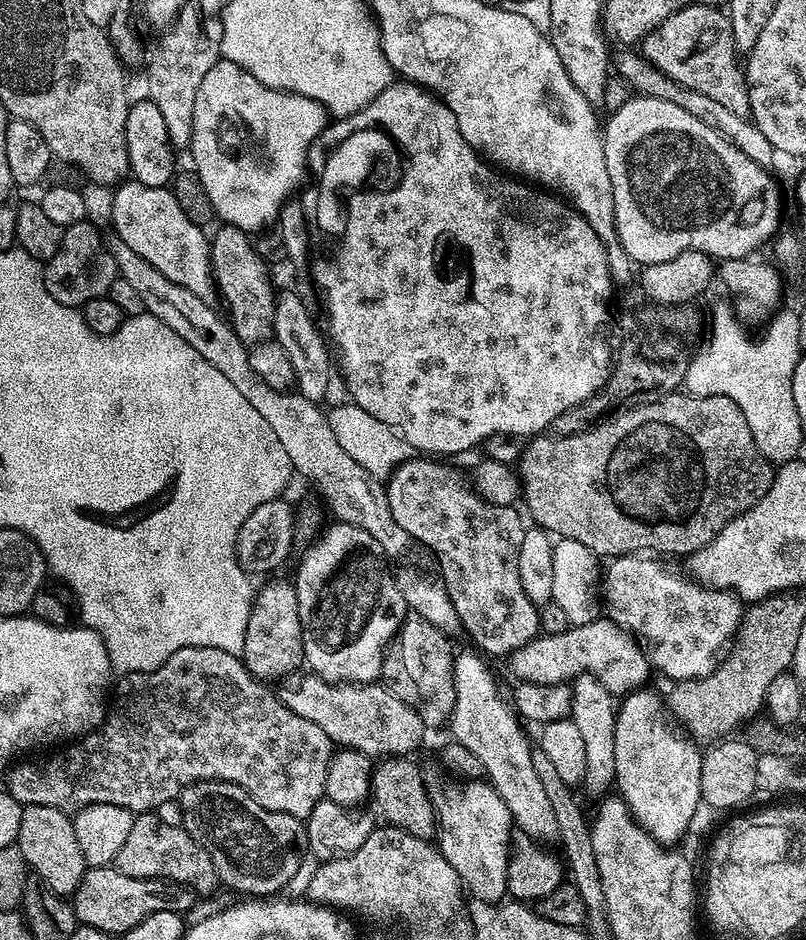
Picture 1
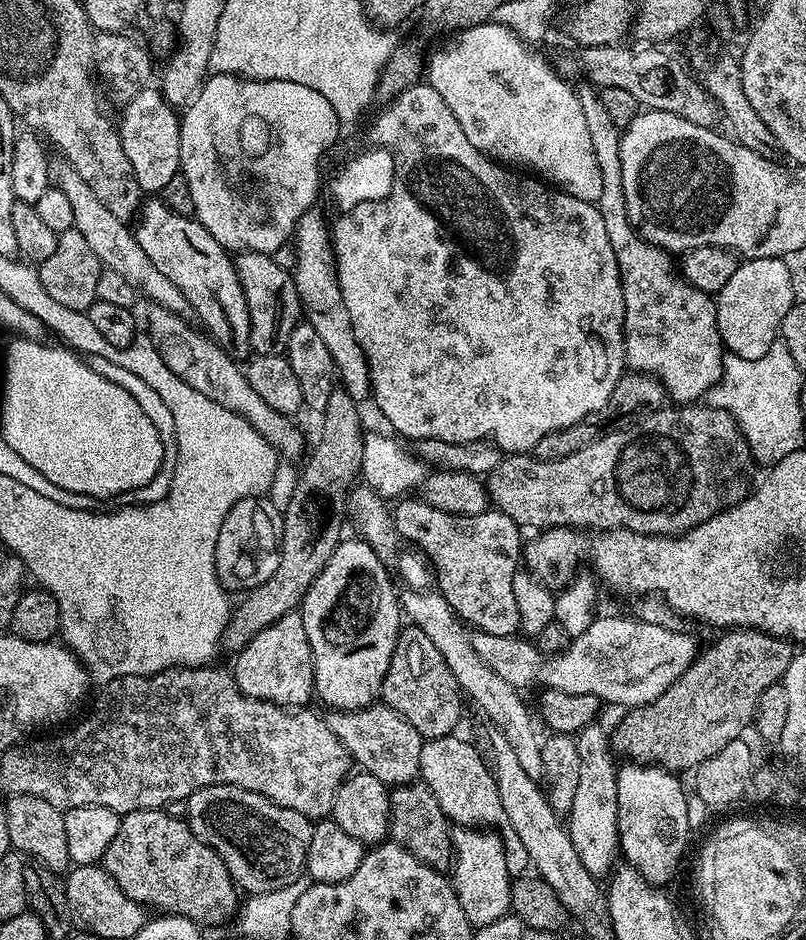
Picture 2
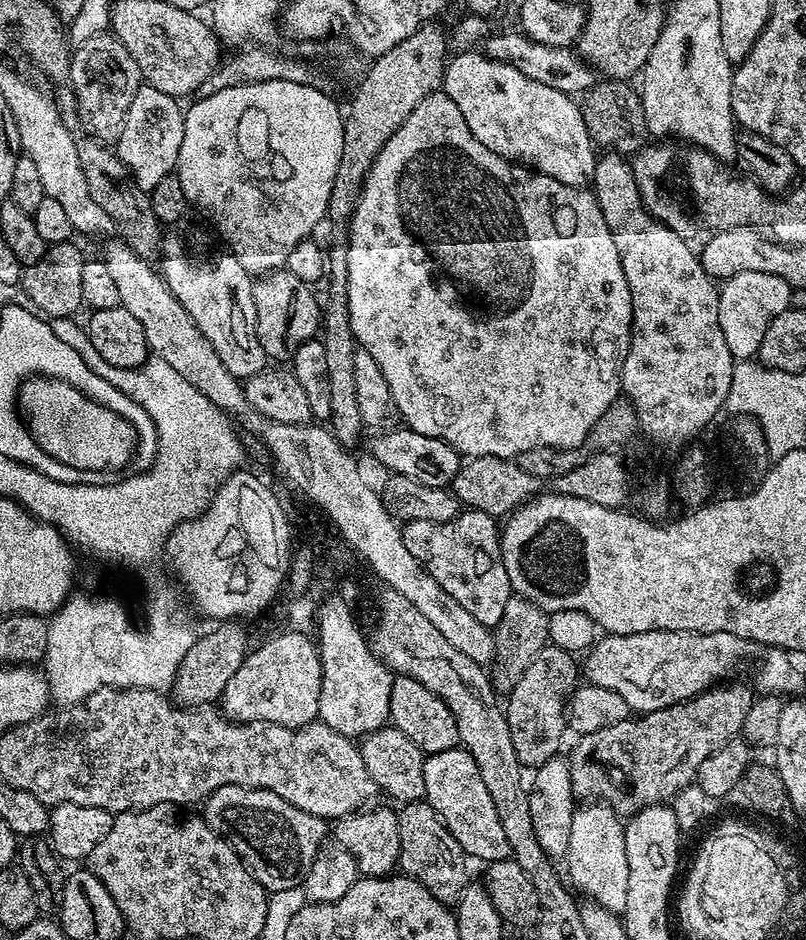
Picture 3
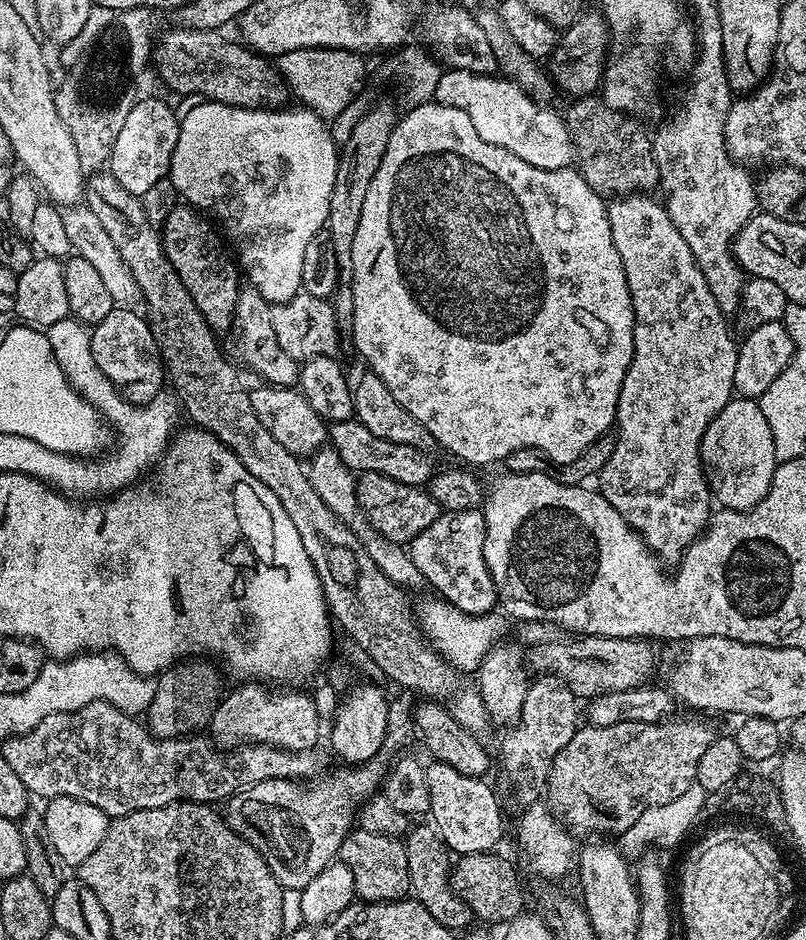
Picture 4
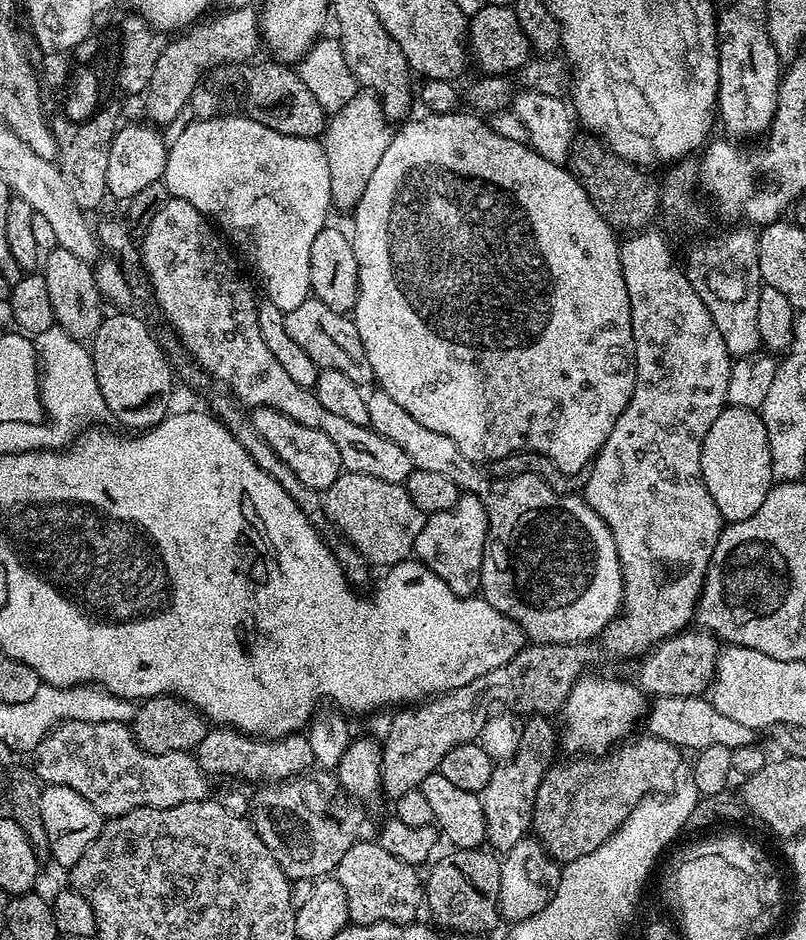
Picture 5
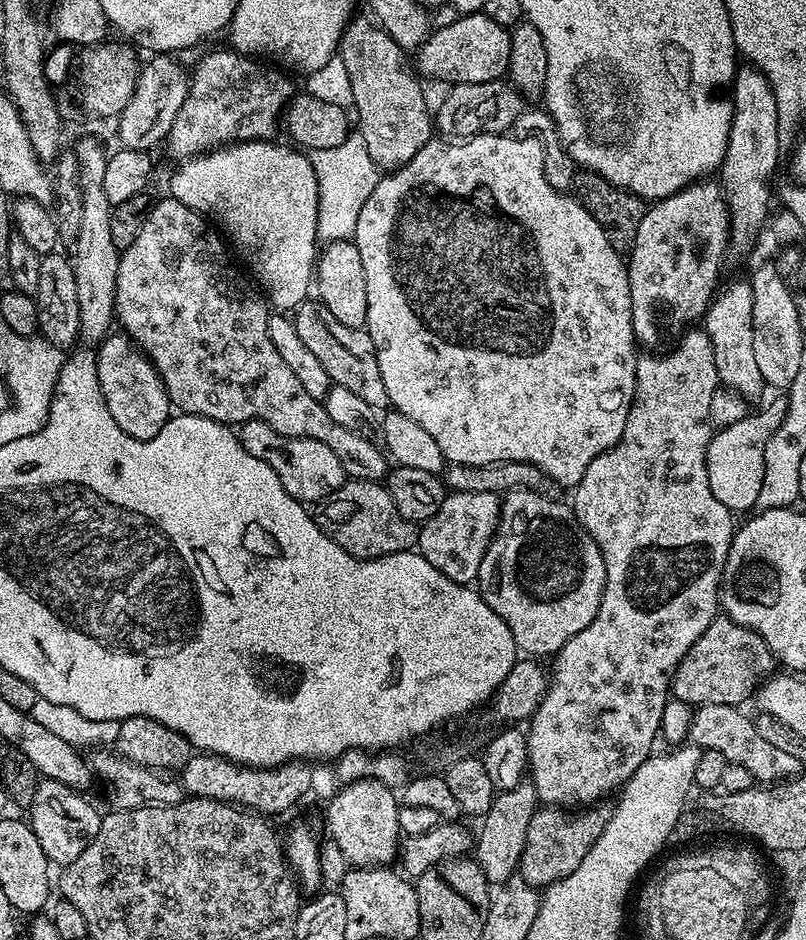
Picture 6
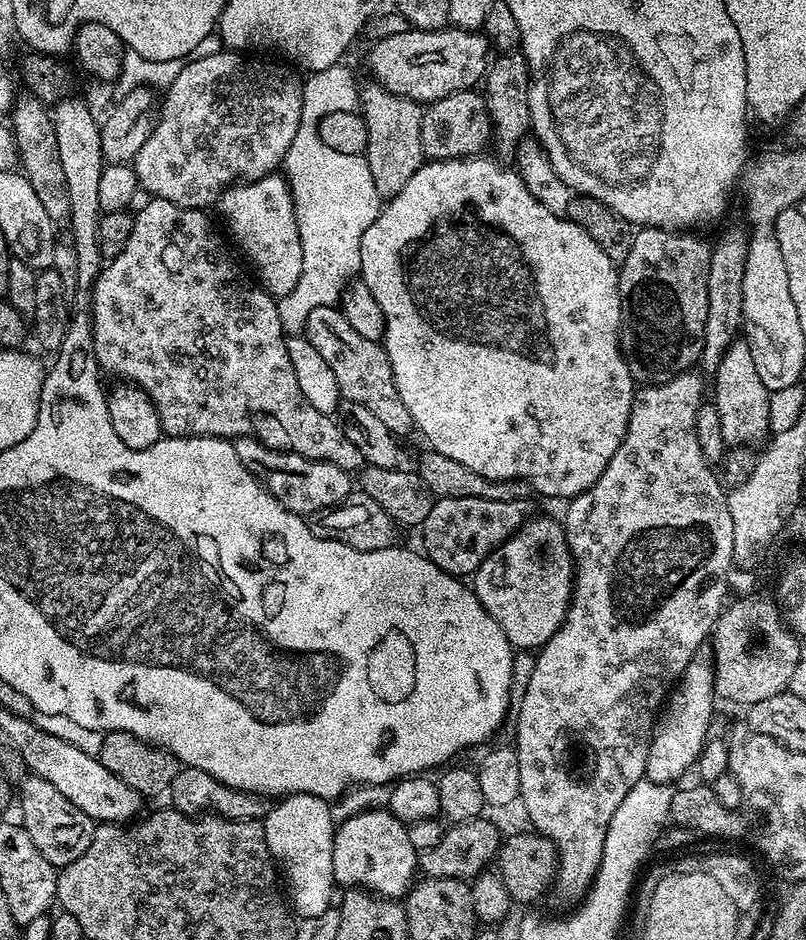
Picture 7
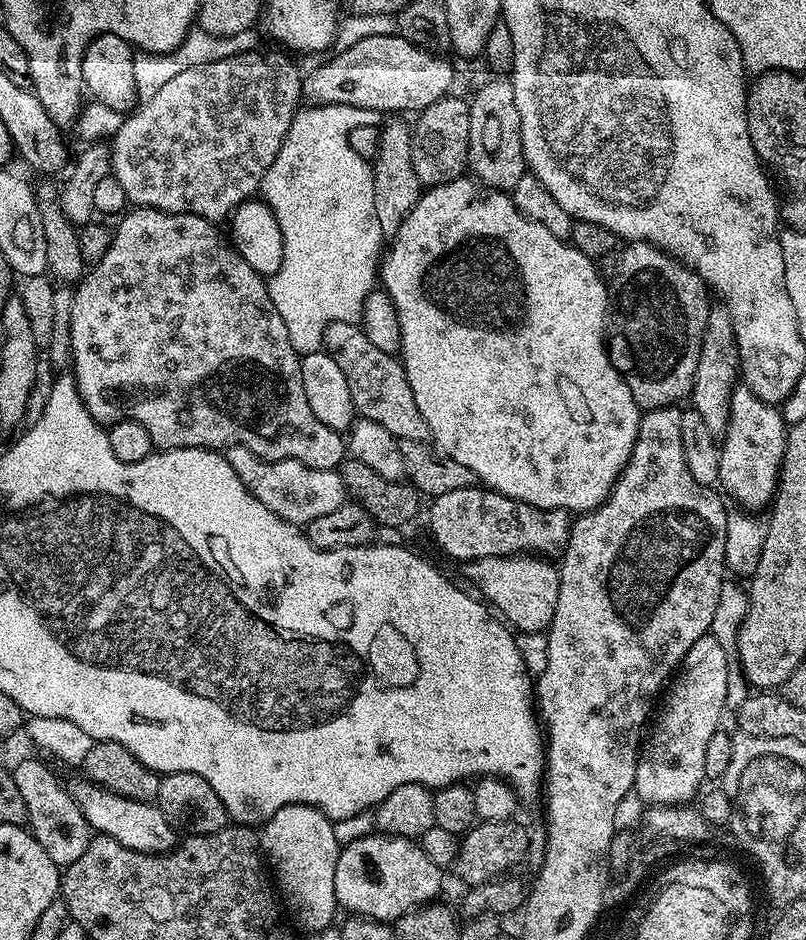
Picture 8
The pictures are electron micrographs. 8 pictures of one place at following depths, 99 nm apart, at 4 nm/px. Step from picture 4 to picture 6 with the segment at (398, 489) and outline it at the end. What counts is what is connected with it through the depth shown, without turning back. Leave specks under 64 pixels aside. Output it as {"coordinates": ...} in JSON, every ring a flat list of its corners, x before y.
{"coordinates":[[345,479,338,490,318,501,314,519,326,538,338,542,342,550,360,560,407,552,418,544,417,525,398,514,398,506,394,506,394,498,390,498,387,487,374,480]]}

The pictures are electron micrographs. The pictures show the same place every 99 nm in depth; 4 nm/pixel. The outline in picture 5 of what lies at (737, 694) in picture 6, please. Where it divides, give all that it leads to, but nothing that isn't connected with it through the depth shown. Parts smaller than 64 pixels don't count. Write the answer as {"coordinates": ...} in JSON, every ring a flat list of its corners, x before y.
{"coordinates":[[685,630,668,640,659,641,643,653,640,664,638,687,649,697,657,696,704,696,716,676,718,640,707,630]]}

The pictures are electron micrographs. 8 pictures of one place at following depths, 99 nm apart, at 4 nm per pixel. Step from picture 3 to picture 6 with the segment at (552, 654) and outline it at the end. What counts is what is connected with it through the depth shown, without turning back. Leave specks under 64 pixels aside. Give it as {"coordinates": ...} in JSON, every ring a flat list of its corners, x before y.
{"coordinates":[[521,782,510,791,499,791,485,816,481,817,480,832,474,842,474,859,486,874,489,885,499,886,508,883,519,869,522,848,525,845,526,830,530,818,538,807,536,791,530,782]]}

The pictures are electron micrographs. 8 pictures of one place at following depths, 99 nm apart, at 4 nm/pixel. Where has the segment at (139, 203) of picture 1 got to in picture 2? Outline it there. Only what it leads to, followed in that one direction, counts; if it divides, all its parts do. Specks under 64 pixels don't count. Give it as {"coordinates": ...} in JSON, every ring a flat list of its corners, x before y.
{"coordinates":[[151,197,137,215,134,231,136,241,150,262,182,290,192,312,204,323,203,331,233,358,247,357,250,346,250,314,246,294,242,294,236,265,228,250,216,242,213,235,193,217,178,215,166,207,163,199]]}

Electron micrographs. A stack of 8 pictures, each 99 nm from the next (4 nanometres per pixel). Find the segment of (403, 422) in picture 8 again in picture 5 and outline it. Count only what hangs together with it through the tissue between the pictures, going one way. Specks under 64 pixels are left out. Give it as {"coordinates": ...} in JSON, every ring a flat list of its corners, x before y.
{"coordinates":[[309,298,302,302,302,306,285,312,284,321,290,338,294,338,306,354,310,354,317,369,342,370,350,382,361,386,373,383,370,358,366,358,366,346,362,346,362,338,358,338,358,326,351,315,330,310,330,306,324,305,321,300]]}

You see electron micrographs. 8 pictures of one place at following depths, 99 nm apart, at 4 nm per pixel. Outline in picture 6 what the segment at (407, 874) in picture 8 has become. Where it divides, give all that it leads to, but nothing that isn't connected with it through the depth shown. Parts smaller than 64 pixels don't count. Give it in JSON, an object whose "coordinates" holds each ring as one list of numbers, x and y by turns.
{"coordinates":[[376,779,356,780,343,785,336,796,327,801,328,832,345,860,353,868,388,866,397,859,402,833,398,826,401,805,393,789]]}

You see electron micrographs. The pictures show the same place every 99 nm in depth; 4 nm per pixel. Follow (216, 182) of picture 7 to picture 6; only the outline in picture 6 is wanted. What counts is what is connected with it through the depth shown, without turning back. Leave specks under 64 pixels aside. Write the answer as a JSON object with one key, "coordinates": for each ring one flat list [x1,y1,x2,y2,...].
{"coordinates":[[227,50,228,52,212,52,209,56,204,56,200,60,200,65,196,69,191,69,190,72,190,83,188,86,188,93,186,94,186,102,182,102,182,110,178,110,178,118,174,118,174,126,170,126,170,134,168,135,166,141,166,149,170,155,176,159,176,162,183,162,185,160,191,160,192,157,201,155,213,148,219,148,225,144,235,144,241,140,267,140,271,141,272,136,276,132,276,127,279,129,282,124,282,113,289,100,292,99,294,95,294,89,292,89,292,84,287,80,284,75,281,74,275,67,267,66,268,68,263,68,263,63,257,62,251,55,241,54,235,50]]}

